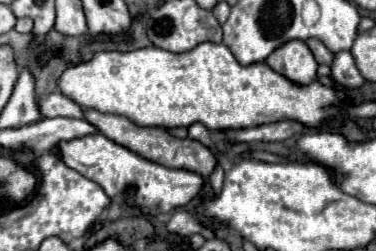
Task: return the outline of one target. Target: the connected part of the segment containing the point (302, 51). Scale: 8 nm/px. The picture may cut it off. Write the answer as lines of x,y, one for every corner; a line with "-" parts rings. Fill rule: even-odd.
287,41
287,45
275,49
275,53
271,53
265,63
297,85
307,85
317,79
317,61
305,41

